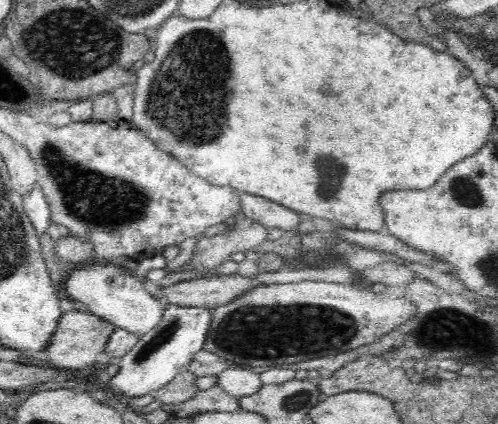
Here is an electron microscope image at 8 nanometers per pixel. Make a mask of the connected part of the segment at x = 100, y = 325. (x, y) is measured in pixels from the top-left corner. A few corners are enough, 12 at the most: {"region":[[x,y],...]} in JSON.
{"region":[[66,311],[44,364],[63,371],[91,367],[112,322]]}

